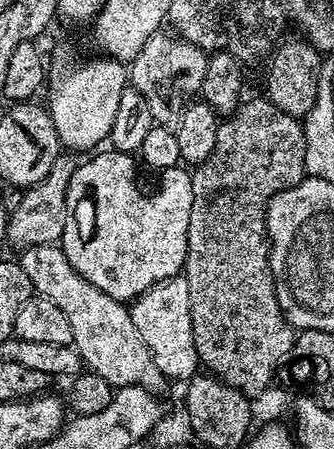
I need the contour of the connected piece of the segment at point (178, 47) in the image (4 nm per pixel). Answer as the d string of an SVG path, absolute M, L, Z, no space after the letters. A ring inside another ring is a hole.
M167 30L154 32L145 46L141 46L141 54L137 54L137 58L129 64L129 84L145 96L145 102L149 102L155 123L168 126L179 123L179 115L194 97L191 95L194 92L196 95L203 87L207 57L208 53L203 49L187 40L180 40Z

